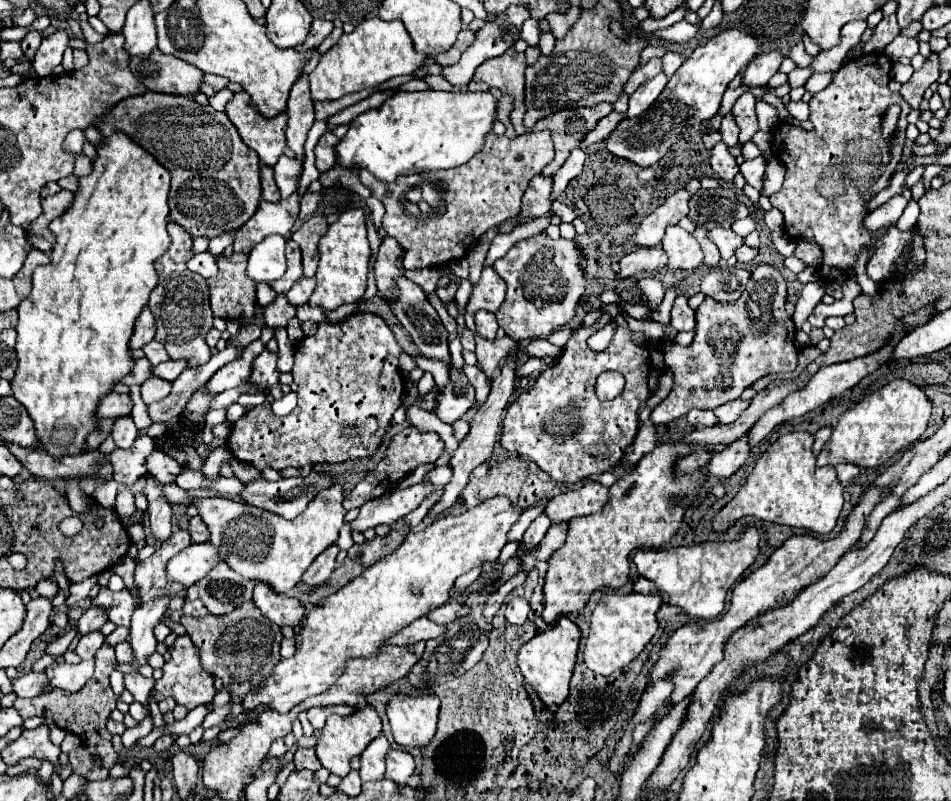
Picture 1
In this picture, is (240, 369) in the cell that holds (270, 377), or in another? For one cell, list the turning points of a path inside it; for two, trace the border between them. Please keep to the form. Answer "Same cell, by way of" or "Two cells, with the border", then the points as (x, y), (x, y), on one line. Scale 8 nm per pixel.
Two cells, with the border (249, 383), (254, 359), (256, 359), (256, 357), (258, 357), (260, 353), (263, 353), (265, 348)

